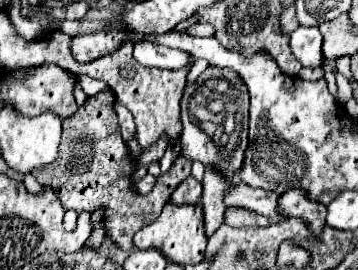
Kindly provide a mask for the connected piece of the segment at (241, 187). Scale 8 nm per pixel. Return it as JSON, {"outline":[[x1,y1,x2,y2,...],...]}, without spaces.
{"outline":[[235,182,235,186,225,190,225,204,227,206,249,208,249,210,261,212,267,218,271,218,271,222,285,220,285,216,279,210,279,198,281,198,281,194,277,194,277,192,251,188,245,182]]}

